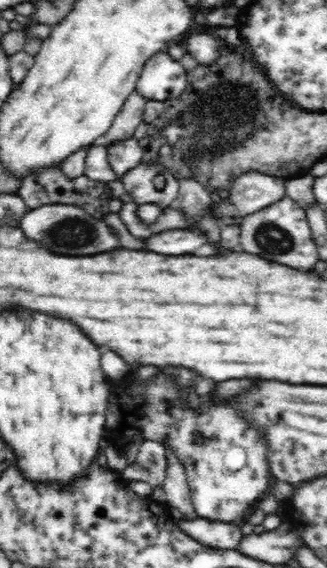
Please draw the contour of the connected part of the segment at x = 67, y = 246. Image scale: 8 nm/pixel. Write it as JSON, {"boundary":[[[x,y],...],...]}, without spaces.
{"boundary":[[[41,205],[35,210],[26,210],[19,227],[26,239],[62,256],[88,256],[118,248],[118,238],[104,219],[96,219],[76,205]]]}

